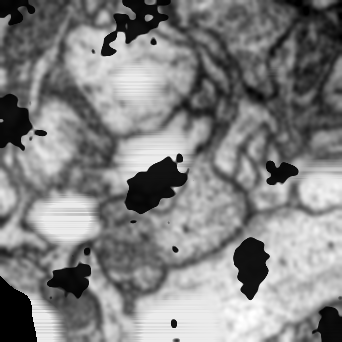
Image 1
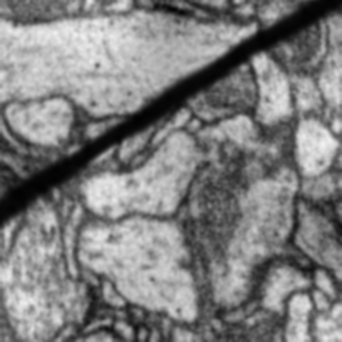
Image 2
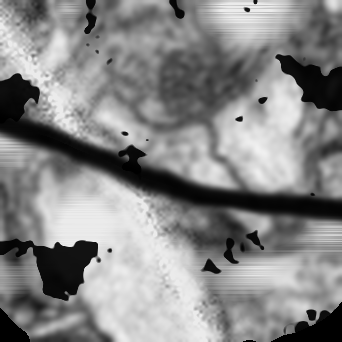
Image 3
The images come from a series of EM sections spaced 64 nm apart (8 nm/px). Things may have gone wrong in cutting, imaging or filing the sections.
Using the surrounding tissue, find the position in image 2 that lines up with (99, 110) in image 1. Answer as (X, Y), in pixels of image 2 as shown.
(190, 243)

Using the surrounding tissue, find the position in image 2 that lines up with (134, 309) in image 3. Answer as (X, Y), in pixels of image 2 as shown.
(55, 54)

